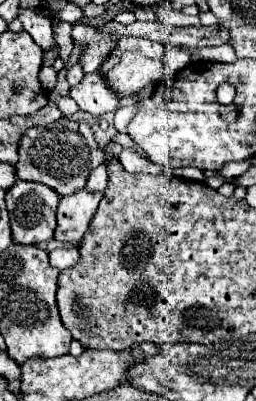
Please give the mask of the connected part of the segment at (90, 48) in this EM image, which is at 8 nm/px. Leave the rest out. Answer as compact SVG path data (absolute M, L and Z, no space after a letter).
M77 22L73 26L71 36L73 36L75 42L79 42L84 47L80 64L83 66L85 74L91 74L91 72L99 70L99 66L113 51L117 40L120 38L95 30L93 26L87 26L87 24L81 24L81 22Z

